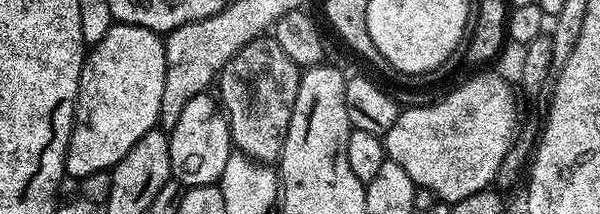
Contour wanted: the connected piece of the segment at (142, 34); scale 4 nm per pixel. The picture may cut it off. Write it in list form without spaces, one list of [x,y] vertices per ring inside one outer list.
[[[115,23],[105,33],[105,37],[101,37],[101,41],[94,44],[86,52],[83,60],[83,68],[81,69],[81,77],[79,78],[79,92],[77,93],[77,101],[75,102],[75,122],[71,129],[71,139],[67,143],[65,171],[70,178],[72,175],[72,180],[78,181],[84,179],[89,173],[110,171],[111,168],[116,167],[121,161],[121,157],[125,157],[125,153],[129,153],[129,149],[133,149],[133,145],[137,145],[137,141],[141,141],[141,137],[145,137],[145,133],[156,130],[159,121],[159,110],[161,109],[161,93],[165,93],[166,68],[167,49],[164,40],[154,31],[150,31],[144,27],[138,27],[137,25],[129,25],[128,23]]]

